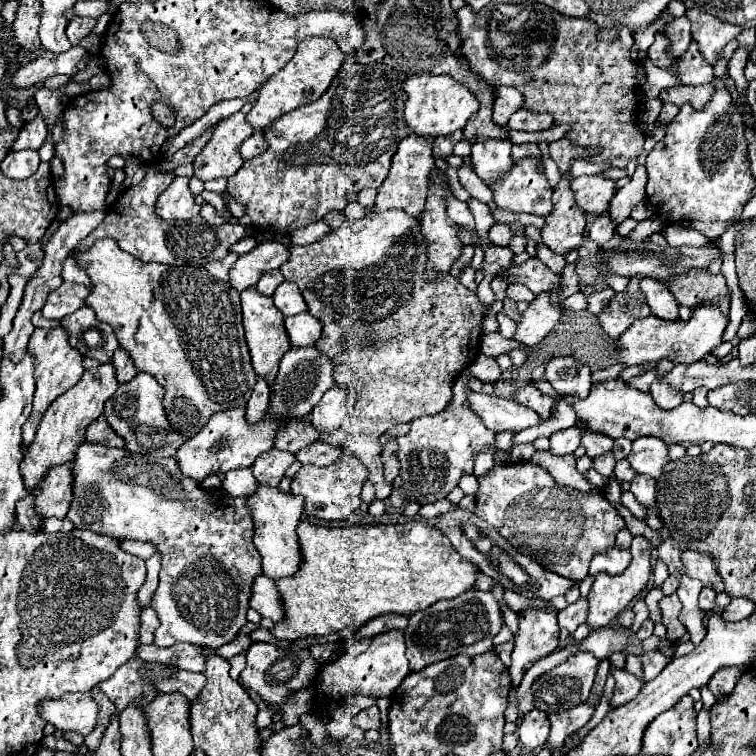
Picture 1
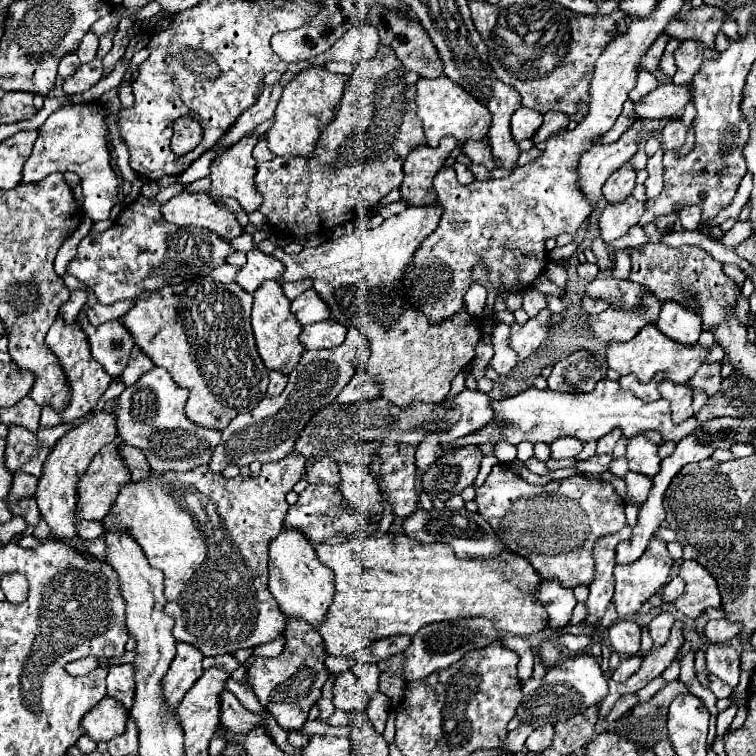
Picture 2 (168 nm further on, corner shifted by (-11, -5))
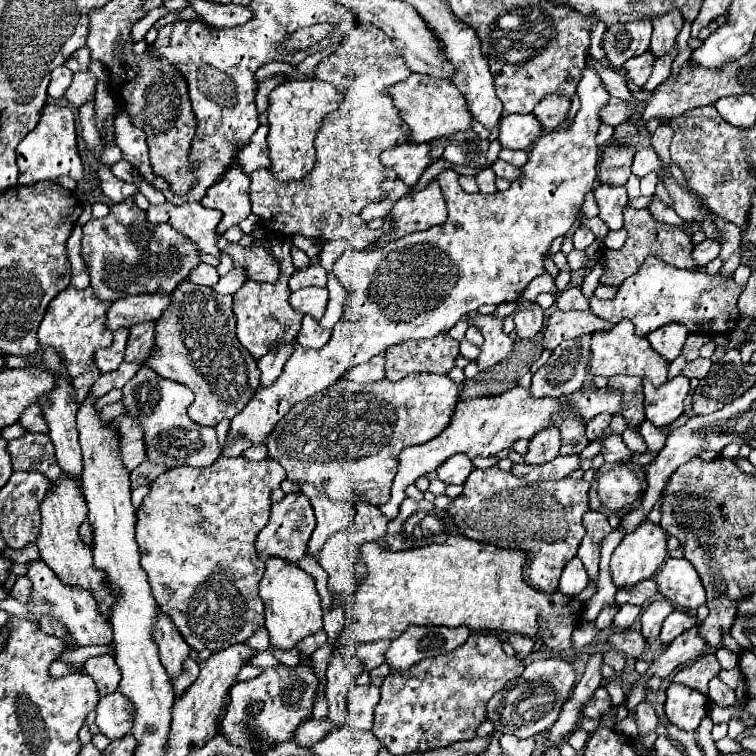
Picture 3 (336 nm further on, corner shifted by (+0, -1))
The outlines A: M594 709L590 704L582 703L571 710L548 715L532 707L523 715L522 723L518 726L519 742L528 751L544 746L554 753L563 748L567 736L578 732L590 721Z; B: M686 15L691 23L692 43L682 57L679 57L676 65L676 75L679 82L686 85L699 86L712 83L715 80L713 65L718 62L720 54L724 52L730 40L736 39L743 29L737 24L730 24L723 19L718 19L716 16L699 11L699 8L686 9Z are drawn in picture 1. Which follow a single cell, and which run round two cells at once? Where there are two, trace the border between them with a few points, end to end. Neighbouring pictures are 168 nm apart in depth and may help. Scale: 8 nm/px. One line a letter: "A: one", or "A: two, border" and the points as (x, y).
A: two, border (549, 715), (550, 728), (547, 738), (543, 743), (544, 745)
B: two, border (692, 39), (697, 43), (701, 55), (712, 65)

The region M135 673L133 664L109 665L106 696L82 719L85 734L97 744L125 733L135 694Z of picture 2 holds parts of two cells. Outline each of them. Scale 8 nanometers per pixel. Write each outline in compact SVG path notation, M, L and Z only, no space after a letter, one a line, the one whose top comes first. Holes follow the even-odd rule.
M133 664L109 665L106 678L106 696L112 697L127 710L131 709L135 694L135 667Z
M105 696L82 719L82 726L86 735L97 744L109 742L112 737L119 736L126 731L130 713L120 701Z

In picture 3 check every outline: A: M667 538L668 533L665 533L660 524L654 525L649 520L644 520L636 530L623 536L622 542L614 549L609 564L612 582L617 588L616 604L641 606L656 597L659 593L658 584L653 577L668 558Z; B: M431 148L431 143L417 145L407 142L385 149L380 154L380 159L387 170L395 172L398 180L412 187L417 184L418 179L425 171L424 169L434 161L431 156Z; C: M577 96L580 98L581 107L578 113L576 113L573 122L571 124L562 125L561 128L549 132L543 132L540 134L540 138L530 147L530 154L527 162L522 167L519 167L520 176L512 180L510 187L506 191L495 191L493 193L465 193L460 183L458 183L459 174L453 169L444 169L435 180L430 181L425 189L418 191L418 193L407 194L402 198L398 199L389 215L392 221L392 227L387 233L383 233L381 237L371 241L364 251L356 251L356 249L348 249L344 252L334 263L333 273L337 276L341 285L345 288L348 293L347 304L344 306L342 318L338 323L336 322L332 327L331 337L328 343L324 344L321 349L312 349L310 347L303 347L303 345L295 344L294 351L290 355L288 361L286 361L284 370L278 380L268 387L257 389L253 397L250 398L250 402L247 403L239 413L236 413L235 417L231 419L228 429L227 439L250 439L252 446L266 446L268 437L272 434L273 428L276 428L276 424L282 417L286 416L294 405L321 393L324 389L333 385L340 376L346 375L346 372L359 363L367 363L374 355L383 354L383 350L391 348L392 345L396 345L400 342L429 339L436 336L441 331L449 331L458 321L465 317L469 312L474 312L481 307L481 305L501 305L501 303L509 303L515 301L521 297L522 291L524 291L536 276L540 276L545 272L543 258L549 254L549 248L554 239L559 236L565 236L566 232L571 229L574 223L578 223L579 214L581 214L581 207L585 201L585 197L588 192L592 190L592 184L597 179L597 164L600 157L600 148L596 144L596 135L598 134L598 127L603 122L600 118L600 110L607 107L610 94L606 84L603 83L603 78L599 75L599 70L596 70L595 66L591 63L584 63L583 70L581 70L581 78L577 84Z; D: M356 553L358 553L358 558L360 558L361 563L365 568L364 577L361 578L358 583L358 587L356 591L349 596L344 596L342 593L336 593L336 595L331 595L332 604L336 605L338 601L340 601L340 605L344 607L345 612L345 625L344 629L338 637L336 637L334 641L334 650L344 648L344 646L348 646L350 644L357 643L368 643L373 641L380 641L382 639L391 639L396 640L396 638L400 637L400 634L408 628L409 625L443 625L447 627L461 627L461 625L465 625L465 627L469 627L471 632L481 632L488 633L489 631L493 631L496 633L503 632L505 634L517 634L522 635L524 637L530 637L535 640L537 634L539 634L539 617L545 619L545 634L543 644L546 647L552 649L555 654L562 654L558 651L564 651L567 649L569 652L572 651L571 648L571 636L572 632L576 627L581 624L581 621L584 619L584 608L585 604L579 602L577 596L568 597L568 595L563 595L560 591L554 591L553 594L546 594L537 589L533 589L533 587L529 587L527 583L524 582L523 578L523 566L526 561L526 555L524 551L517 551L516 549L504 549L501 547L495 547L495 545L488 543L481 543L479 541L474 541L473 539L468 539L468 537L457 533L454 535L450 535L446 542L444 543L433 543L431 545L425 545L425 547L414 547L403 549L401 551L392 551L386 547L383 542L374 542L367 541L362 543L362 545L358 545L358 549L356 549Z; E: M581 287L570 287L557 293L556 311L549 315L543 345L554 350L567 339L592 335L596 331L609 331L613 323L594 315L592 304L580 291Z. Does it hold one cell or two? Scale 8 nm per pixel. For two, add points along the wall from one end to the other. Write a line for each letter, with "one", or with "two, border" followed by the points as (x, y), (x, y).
A: two, border (653, 578), (641, 580), (626, 590), (617, 590)
B: one
C: two, border (435, 179), (446, 203), (445, 220), (424, 230), (400, 236), (378, 248), (366, 250)
D: one
E: two, border (591, 309), (574, 309), (558, 310)

